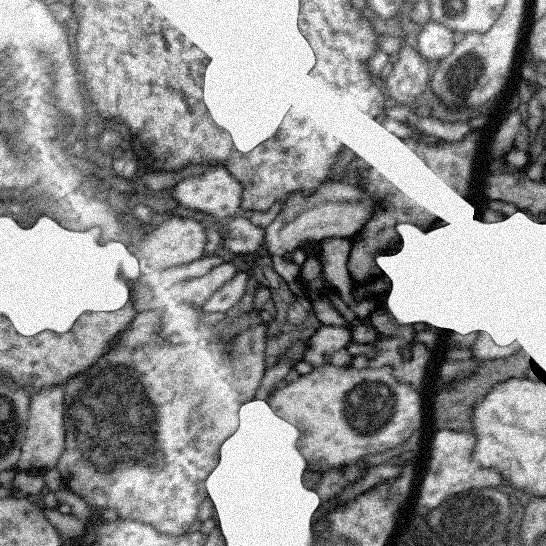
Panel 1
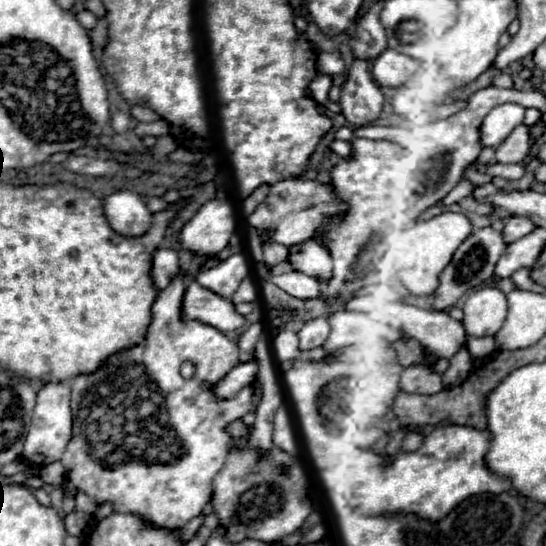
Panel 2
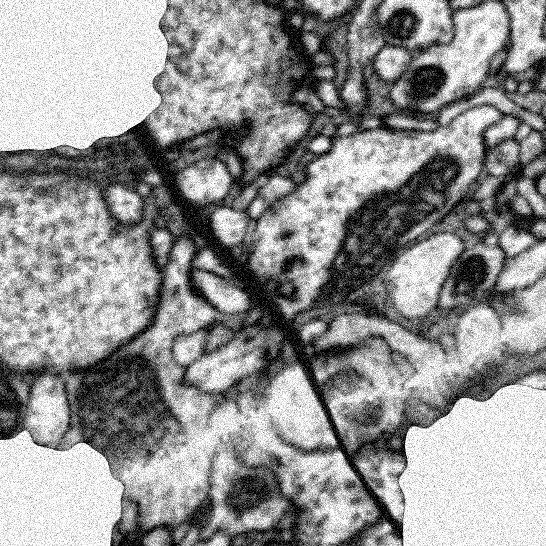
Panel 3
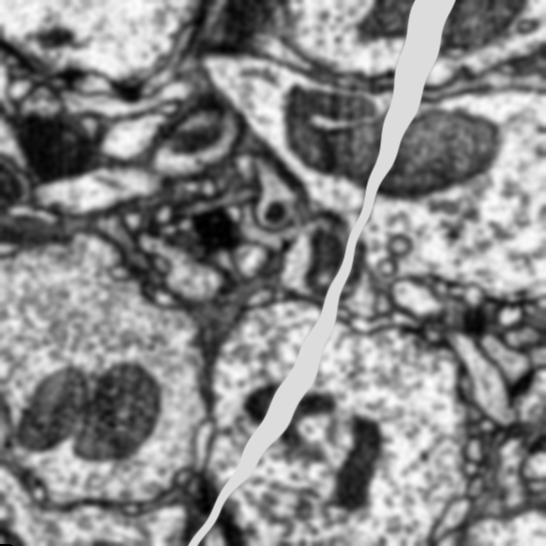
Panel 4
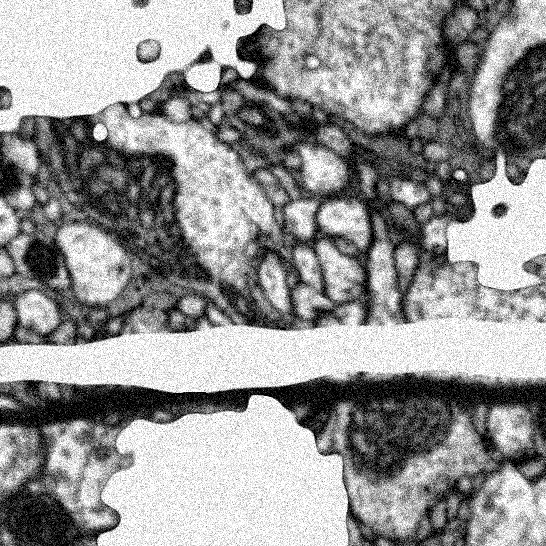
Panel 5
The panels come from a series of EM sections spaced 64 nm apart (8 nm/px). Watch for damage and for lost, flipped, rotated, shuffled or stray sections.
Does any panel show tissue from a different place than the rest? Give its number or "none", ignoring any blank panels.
4

